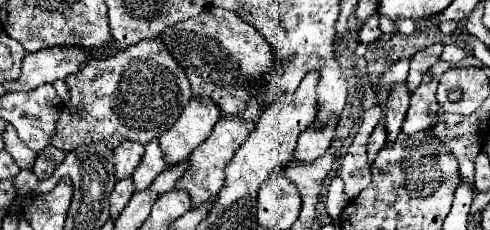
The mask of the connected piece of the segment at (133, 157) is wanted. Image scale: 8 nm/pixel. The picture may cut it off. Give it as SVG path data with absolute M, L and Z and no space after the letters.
M123 142L119 144L115 150L115 176L117 180L129 178L129 174L133 174L133 170L141 164L141 154L145 152L145 148L139 142Z

